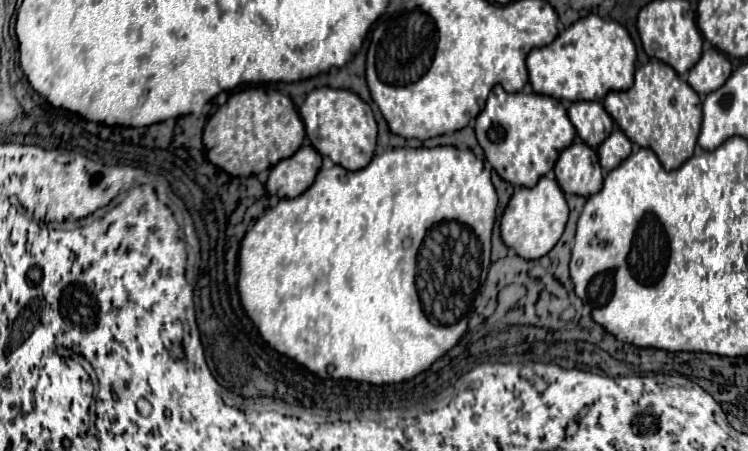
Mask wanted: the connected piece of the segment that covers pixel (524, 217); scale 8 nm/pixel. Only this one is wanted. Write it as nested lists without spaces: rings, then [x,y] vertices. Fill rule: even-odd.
[[[540,178],[534,188],[520,188],[510,198],[502,220],[500,234],[508,248],[514,248],[518,256],[526,260],[536,260],[552,250],[552,246],[560,240],[564,226],[568,220],[568,204],[564,200],[564,192],[560,190],[554,178]]]

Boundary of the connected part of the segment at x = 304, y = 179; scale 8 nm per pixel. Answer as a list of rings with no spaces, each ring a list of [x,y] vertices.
[[[302,146],[294,156],[272,166],[266,192],[276,198],[298,198],[312,186],[320,166],[322,156],[312,146]]]

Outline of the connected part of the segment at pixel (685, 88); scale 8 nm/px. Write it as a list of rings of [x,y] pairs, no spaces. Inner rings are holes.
[[[650,60],[640,66],[634,74],[634,86],[622,92],[610,92],[604,108],[628,140],[650,148],[666,170],[682,166],[694,154],[702,120],[700,96],[666,62]]]

